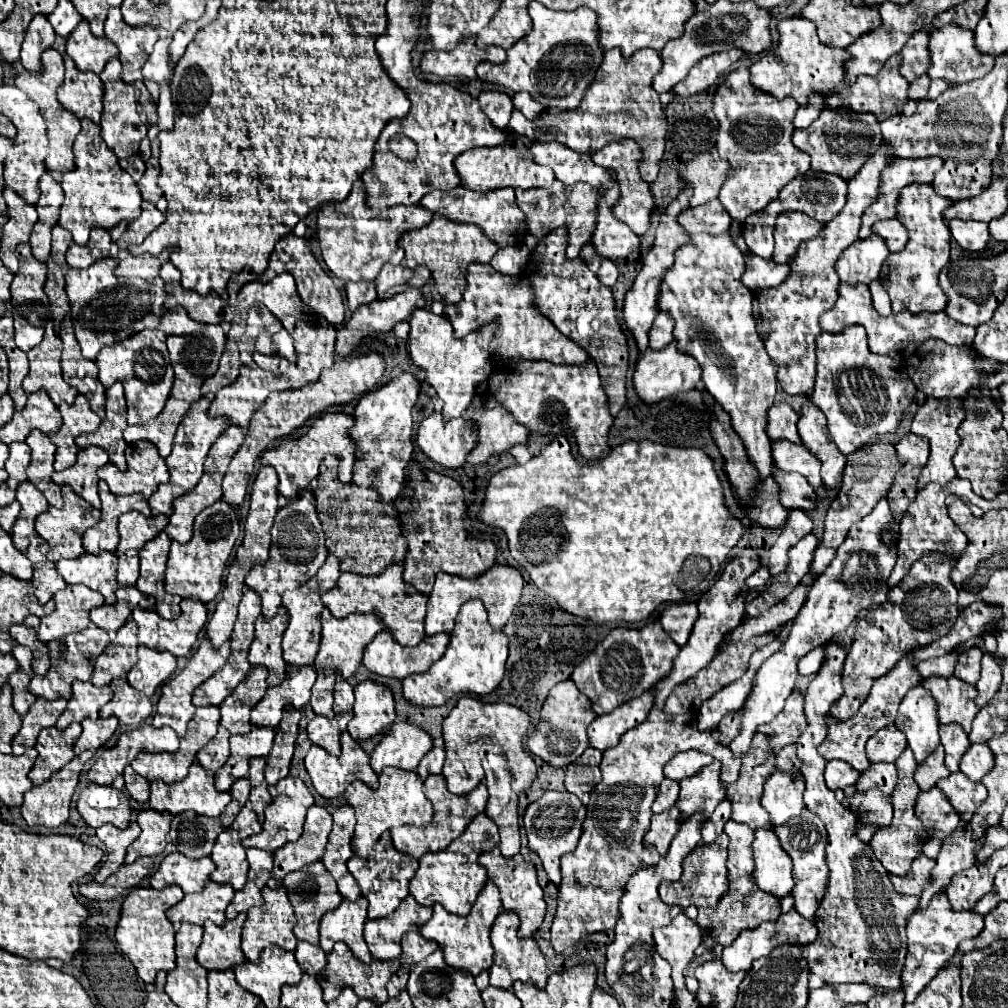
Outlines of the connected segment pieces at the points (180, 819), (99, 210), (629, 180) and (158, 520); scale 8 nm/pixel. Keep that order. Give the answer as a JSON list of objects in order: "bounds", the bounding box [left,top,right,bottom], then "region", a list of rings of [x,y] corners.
[{"bounds":[170,777,250,859],"region":[[[242,777],[230,787],[232,801],[224,809],[224,813],[218,815],[216,819],[202,819],[200,815],[194,813],[174,815],[170,839],[176,845],[176,849],[190,859],[200,859],[210,855],[216,837],[234,823],[236,815],[240,813],[240,807],[246,805],[248,793],[250,793],[250,781]]]},{"bounds":[58,119,140,245],"region":[[[82,119],[82,131],[74,141],[74,169],[62,175],[62,189],[64,189],[64,203],[60,207],[58,225],[68,229],[74,237],[74,243],[86,245],[90,231],[96,227],[112,229],[118,223],[134,221],[140,215],[140,189],[136,181],[118,165],[118,157],[106,143],[96,141],[94,123]]]},{"bounds":[592,139,656,235],"region":[[[634,139],[608,143],[600,151],[592,153],[592,161],[596,165],[600,165],[600,167],[610,167],[610,169],[616,171],[620,191],[622,191],[622,199],[614,207],[614,215],[620,221],[624,221],[636,235],[644,235],[648,231],[648,227],[650,227],[650,215],[652,215],[656,205],[654,205],[654,195],[650,191],[650,183],[646,183],[642,179],[642,173],[640,173],[640,167],[638,167],[638,163],[642,163],[642,149],[638,147],[638,143],[634,143]]]},{"bounds":[116,511,168,585],"region":[[[128,511],[120,515],[120,543],[116,547],[118,557],[118,583],[120,585],[134,585],[138,579],[138,551],[154,539],[168,523],[168,517],[144,517],[138,511]]]}]

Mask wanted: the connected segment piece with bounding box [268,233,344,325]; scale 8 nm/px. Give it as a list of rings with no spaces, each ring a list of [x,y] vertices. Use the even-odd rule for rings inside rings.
[[[288,233],[286,237],[282,237],[274,249],[274,255],[270,257],[268,263],[268,271],[272,273],[290,273],[296,279],[298,285],[298,293],[302,297],[302,301],[306,305],[310,305],[316,313],[320,313],[328,323],[338,325],[344,321],[344,303],[342,303],[342,295],[338,291],[338,287],[334,285],[334,281],[328,277],[328,273],[322,269],[322,265],[316,261],[316,257],[312,255],[310,249],[310,239],[306,237],[298,237],[294,233]]]

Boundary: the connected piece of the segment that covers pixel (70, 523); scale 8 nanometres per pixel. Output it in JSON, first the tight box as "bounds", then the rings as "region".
{"bounds":[36,485,100,561],"region":[[[70,485],[62,487],[64,507],[48,507],[46,513],[50,513],[50,519],[46,523],[36,521],[36,531],[40,537],[44,537],[54,551],[48,551],[50,561],[60,559],[76,559],[84,553],[82,547],[82,533],[94,525],[100,519],[100,511],[94,509],[90,503],[86,503],[80,495],[72,491]]]}

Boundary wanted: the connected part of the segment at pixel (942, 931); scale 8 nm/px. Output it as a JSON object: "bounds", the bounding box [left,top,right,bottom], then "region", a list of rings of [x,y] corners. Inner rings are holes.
{"bounds":[902,891,982,1003],"region":[[[944,891],[934,895],[928,907],[914,913],[908,923],[908,955],[902,969],[902,991],[906,995],[906,1003],[914,1001],[916,995],[934,979],[936,971],[940,971],[952,959],[958,949],[958,943],[968,937],[974,939],[982,931],[982,927],[982,915],[974,911],[954,911]]]}

